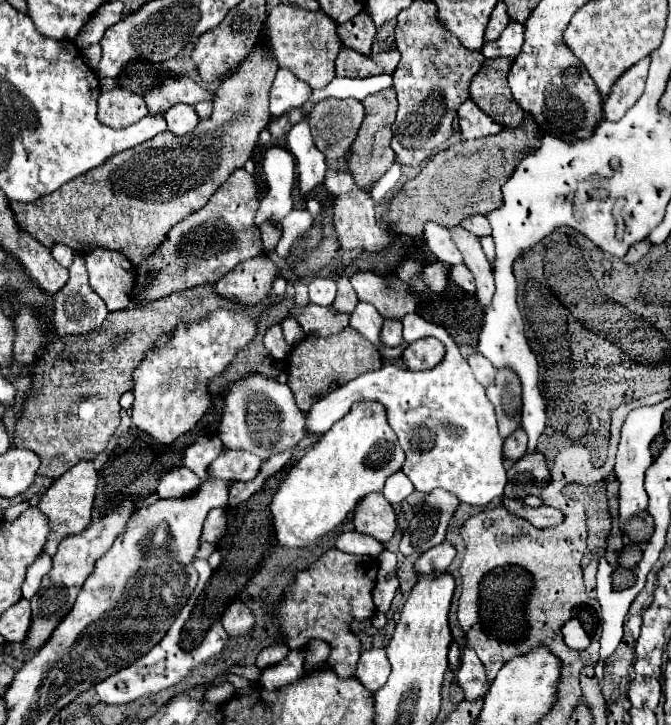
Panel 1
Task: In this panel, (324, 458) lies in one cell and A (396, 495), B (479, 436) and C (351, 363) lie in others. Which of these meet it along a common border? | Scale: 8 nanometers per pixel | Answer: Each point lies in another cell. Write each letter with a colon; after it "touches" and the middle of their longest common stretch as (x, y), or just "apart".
A: touches (388, 477)
B: touches (387, 421)
C: apart

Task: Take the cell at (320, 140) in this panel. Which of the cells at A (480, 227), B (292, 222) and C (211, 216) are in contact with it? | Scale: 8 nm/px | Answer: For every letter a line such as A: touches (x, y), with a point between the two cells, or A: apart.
A: apart
B: apart
C: apart

